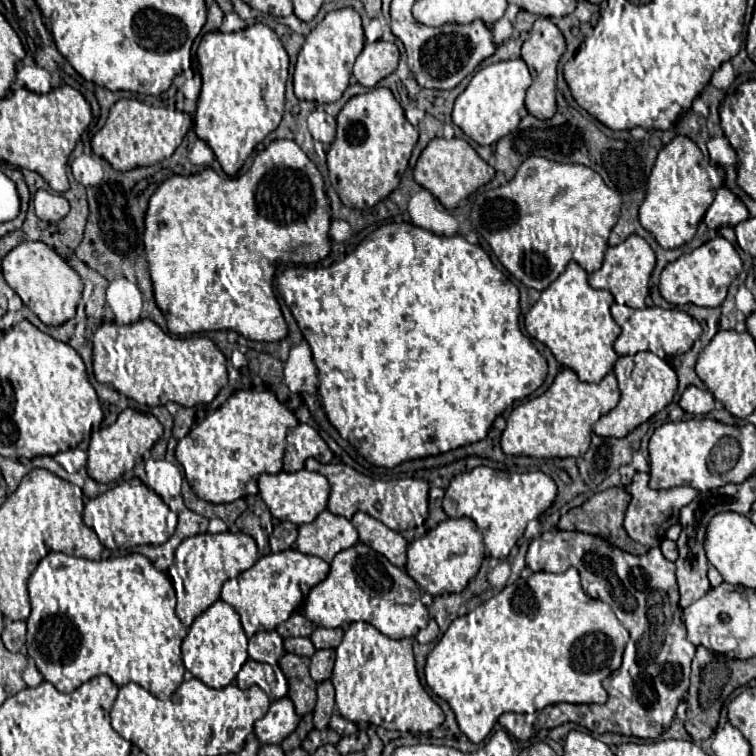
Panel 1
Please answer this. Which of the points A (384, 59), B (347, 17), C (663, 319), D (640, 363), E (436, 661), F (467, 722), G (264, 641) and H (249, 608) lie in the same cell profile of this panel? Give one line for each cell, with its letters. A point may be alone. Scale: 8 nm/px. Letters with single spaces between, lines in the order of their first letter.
A
B
C
D
E F
G
H

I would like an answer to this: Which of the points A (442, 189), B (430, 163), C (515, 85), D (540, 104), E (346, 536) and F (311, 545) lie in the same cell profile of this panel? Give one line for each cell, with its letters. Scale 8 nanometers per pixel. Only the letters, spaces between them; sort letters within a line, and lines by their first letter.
A B
C
D
E F

